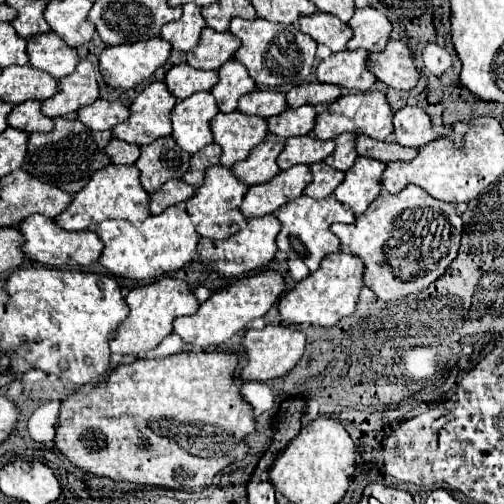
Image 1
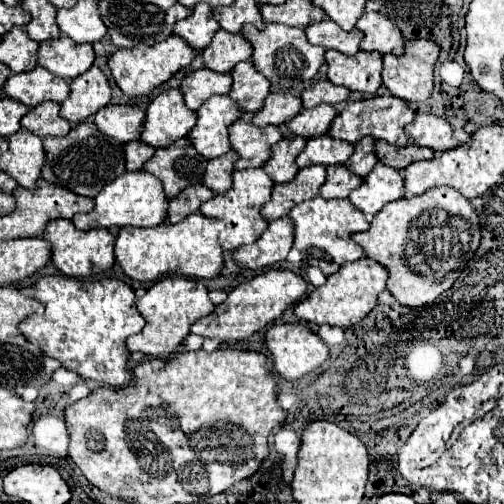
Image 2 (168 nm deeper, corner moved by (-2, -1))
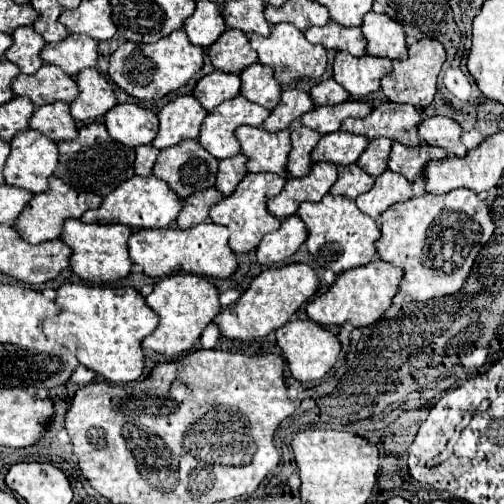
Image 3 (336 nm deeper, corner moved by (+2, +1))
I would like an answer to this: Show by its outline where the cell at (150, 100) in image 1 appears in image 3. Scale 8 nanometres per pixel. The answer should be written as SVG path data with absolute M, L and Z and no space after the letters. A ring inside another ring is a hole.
M178 95L160 109L160 129L156 139L152 141L152 147L164 149L188 137L196 139L206 115L208 111L204 111L204 107L200 107L200 103L192 95Z

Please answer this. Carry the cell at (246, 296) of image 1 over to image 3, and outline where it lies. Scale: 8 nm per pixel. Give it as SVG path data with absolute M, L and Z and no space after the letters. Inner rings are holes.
M290 263L284 267L270 267L262 271L250 287L242 293L242 297L234 303L222 309L214 317L214 325L220 329L222 337L226 339L258 339L268 335L270 331L276 331L282 327L290 315L298 311L300 305L304 305L318 289L318 277L312 267L302 263Z

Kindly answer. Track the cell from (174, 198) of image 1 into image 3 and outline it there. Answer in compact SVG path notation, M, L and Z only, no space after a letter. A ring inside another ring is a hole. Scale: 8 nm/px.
M210 187L210 189L204 189L204 191L196 191L192 195L188 195L184 201L182 201L182 209L176 217L176 225L180 229L188 229L192 225L198 225L202 221L208 221L208 207L212 203L218 203L224 195Z

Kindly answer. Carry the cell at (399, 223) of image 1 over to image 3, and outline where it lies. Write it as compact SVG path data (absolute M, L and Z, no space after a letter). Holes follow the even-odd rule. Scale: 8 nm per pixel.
M454 189L444 195L412 197L406 203L388 207L382 217L376 253L404 271L400 291L410 293L414 301L452 295L464 287L482 245L494 233L494 221L484 201L468 189Z

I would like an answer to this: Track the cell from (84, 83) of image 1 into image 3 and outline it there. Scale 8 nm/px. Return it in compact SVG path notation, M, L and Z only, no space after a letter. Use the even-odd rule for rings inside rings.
M84 69L76 75L76 85L80 89L80 95L70 103L70 113L76 121L94 121L96 117L104 117L108 109L112 109L116 105L116 97L112 91L112 85L94 69Z

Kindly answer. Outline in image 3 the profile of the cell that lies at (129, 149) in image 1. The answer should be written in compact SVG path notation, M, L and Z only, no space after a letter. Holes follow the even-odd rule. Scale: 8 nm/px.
M142 145L136 147L136 159L134 159L134 173L136 175L150 175L152 173L152 165L158 157L158 149L154 149L152 145Z

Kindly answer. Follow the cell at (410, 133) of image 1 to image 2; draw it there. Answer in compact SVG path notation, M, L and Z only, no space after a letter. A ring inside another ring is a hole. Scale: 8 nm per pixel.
M416 115L416 119L406 127L410 141L420 147L430 147L436 151L456 149L458 141L454 139L452 125L436 115Z

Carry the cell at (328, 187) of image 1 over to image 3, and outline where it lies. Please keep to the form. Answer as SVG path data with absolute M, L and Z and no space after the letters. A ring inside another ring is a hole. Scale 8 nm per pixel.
M348 165L348 167L340 167L338 171L338 179L334 183L334 187L330 189L332 195L344 195L350 199L356 199L358 195L362 195L364 191L368 191L372 187L372 177L368 173L364 173L358 165Z

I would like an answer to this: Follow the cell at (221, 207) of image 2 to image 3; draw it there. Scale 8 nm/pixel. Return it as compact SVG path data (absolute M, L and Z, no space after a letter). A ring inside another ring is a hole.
M248 173L236 187L236 191L230 197L224 197L222 201L218 201L216 205L210 207L210 219L216 225L224 225L228 227L228 245L234 253L246 253L250 249L256 249L256 245L260 243L260 239L272 231L276 231L276 227L280 227L280 221L276 217L272 217L266 209L266 201L274 195L280 193L280 189L284 187L286 179L280 175L272 175L272 173Z

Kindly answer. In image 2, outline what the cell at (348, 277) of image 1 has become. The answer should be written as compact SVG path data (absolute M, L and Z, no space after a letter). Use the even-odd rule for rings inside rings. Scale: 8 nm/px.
M364 257L360 261L346 263L344 267L340 267L338 273L330 275L322 287L314 289L312 295L308 295L308 299L298 303L294 307L294 313L298 319L304 319L314 325L352 327L360 323L378 305L378 293L386 289L386 281L388 281L388 271L382 265L378 265L378 261L374 259Z

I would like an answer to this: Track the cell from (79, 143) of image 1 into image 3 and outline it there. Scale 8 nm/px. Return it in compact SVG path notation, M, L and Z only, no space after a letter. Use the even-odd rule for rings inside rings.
M100 121L80 127L78 137L72 141L60 141L58 153L60 153L60 159L58 159L58 167L56 167L54 175L78 191L86 191L86 193L104 197L116 185L124 183L126 179L130 179L134 175L134 169L132 169L134 149L114 141L108 135L104 123L100 123Z

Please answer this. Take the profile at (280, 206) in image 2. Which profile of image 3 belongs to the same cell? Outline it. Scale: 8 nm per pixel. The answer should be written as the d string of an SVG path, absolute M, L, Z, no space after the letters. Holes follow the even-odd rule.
M326 161L314 163L310 173L302 179L288 179L284 189L274 195L272 199L268 199L268 211L278 217L284 219L292 213L296 213L298 205L302 201L320 201L328 189L332 187L332 183L338 177L338 167Z

